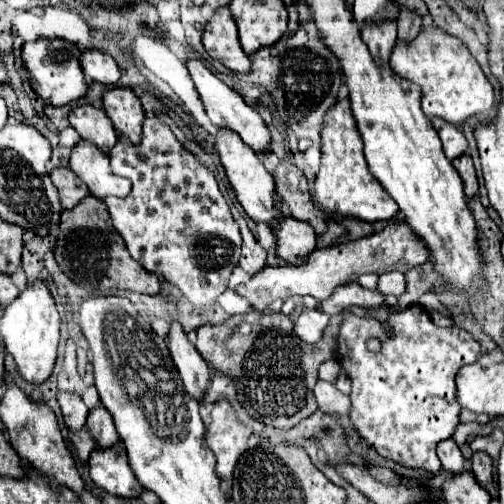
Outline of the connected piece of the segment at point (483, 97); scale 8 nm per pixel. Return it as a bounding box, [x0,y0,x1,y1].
[390,24,494,160]

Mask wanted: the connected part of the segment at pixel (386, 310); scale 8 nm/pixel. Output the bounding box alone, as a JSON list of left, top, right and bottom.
[372,262,440,322]

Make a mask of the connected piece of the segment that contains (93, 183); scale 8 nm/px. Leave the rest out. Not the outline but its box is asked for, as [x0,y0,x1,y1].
[70,140,132,200]

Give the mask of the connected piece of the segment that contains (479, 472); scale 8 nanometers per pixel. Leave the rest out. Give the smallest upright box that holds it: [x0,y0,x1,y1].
[472,452,498,498]

